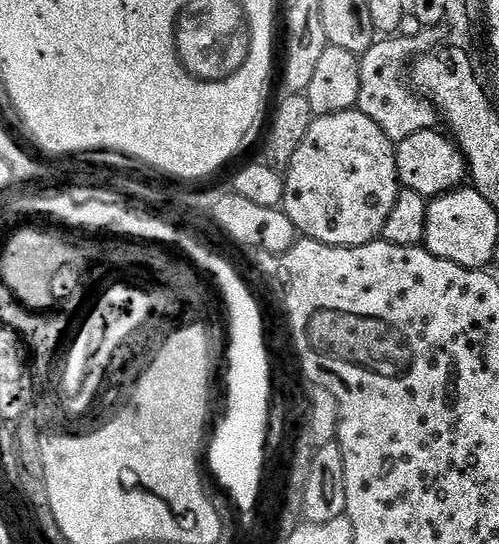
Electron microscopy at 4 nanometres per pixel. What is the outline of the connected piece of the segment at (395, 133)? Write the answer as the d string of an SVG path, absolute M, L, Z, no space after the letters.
M425 28L413 38L384 36L359 55L362 88L358 88L357 107L363 114L370 116L370 120L374 120L382 132L386 132L393 144L406 140L406 136L414 136L414 132L437 129L435 106L410 85L410 63L417 56L441 45L442 39L436 34L439 33L435 29Z

